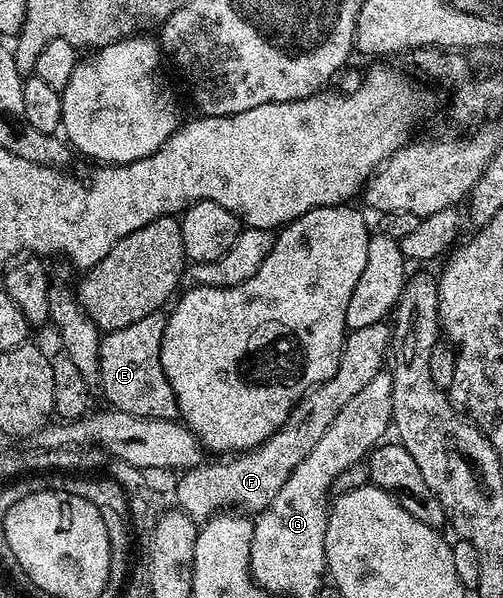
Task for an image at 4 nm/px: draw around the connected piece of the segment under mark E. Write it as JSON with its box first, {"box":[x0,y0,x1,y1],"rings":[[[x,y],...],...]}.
{"box":[98,312,177,421],"rings":[[[163,312],[146,315],[130,327],[105,332],[100,339],[100,380],[98,388],[104,392],[107,404],[113,409],[135,417],[149,417],[163,421],[177,420],[176,396],[162,371],[160,348],[168,322]]]}

